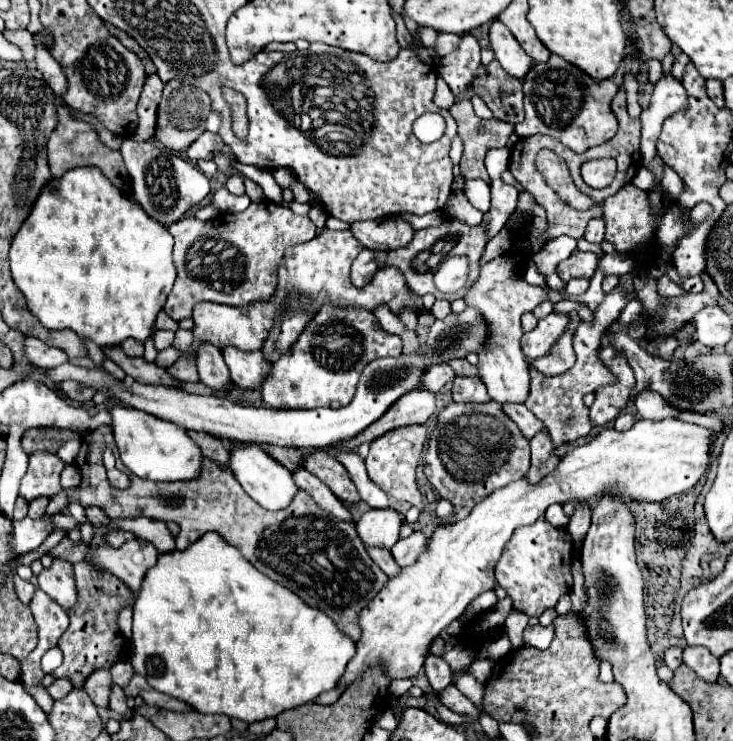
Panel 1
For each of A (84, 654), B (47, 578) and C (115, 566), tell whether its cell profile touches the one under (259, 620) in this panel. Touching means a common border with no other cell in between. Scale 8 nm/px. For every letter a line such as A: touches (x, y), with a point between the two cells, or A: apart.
A: touches (132, 649)
B: apart
C: touches (147, 572)

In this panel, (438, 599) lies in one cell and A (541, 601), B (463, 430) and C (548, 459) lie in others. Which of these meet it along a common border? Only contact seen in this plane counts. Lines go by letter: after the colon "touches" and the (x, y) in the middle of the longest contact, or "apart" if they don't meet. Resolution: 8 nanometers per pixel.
A: touches (507, 542)
B: touches (484, 498)
C: touches (544, 477)

